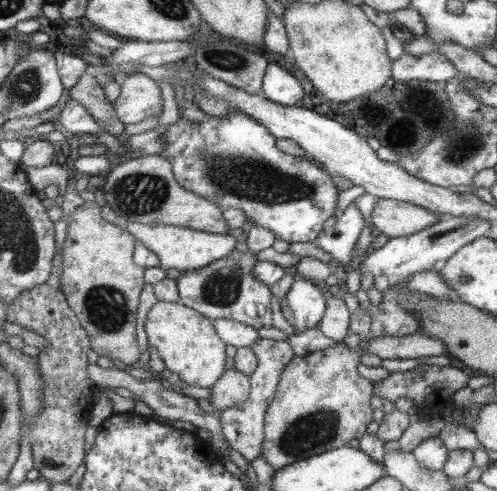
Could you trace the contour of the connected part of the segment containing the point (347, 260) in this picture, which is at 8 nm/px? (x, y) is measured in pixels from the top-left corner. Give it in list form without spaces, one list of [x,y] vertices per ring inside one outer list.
[[[352,202],[343,215],[337,218],[336,224],[330,230],[323,230],[316,238],[314,244],[322,248],[327,256],[336,258],[347,269],[348,278],[344,282],[344,291],[356,294],[360,287],[362,274],[356,270],[356,260],[353,258],[353,250],[356,246],[360,232],[364,227],[364,218],[358,210],[355,202]]]

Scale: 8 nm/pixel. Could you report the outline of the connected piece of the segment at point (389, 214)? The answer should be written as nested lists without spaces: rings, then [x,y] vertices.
[[[379,199],[371,212],[376,232],[391,238],[409,237],[438,222],[442,214],[430,212],[416,204],[392,199]]]

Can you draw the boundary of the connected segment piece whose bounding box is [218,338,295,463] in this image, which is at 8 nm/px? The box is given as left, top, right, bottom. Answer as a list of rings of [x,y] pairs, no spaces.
[[[259,338],[251,346],[251,349],[257,356],[258,364],[252,376],[250,376],[252,390],[250,391],[249,399],[240,406],[225,408],[218,413],[218,417],[221,420],[222,432],[231,444],[231,448],[240,452],[249,463],[262,455],[262,447],[265,439],[265,414],[268,405],[276,394],[282,371],[295,355],[287,340]]]

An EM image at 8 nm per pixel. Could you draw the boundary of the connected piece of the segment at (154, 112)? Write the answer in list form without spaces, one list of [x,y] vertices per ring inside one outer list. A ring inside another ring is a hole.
[[[136,71],[121,80],[121,91],[113,102],[116,117],[124,123],[140,124],[147,118],[162,116],[163,98],[158,81]]]

